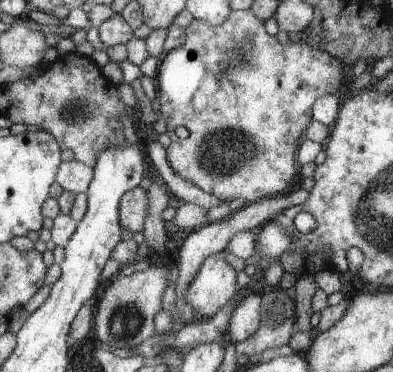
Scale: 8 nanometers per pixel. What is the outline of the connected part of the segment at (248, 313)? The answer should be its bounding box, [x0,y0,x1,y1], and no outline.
[225,291,262,343]

